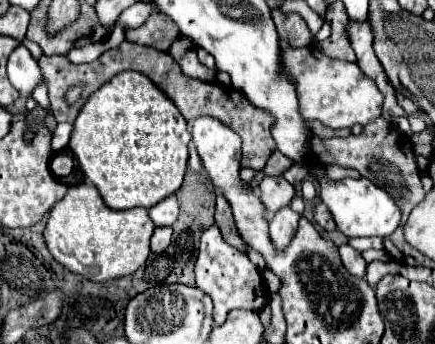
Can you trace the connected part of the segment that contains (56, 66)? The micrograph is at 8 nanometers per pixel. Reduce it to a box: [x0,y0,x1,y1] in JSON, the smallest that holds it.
[40,41,276,169]

